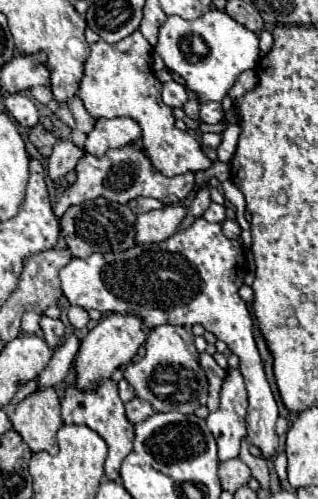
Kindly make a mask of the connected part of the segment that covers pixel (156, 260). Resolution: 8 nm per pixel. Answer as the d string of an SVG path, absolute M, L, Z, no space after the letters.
M198 217L188 229L176 231L170 239L162 243L152 243L152 245L134 245L128 251L122 253L92 253L86 259L76 259L60 269L60 281L62 281L62 293L74 307L82 307L86 311L98 309L100 313L134 313L144 319L146 327L158 327L164 323L172 325L182 325L182 327L192 327L194 323L200 323L206 331L214 333L220 341L224 341L232 353L240 357L240 371L246 381L248 389L248 437L252 445L262 449L264 459L276 455L278 447L278 437L274 433L274 423L278 419L278 409L276 401L272 397L270 385L266 381L264 369L262 369L262 359L256 349L254 341L254 319L248 309L248 305L242 301L238 295L238 289L244 283L244 275L248 271L244 247L236 239L226 239L222 233L222 227L218 223L210 223L202 217Z

